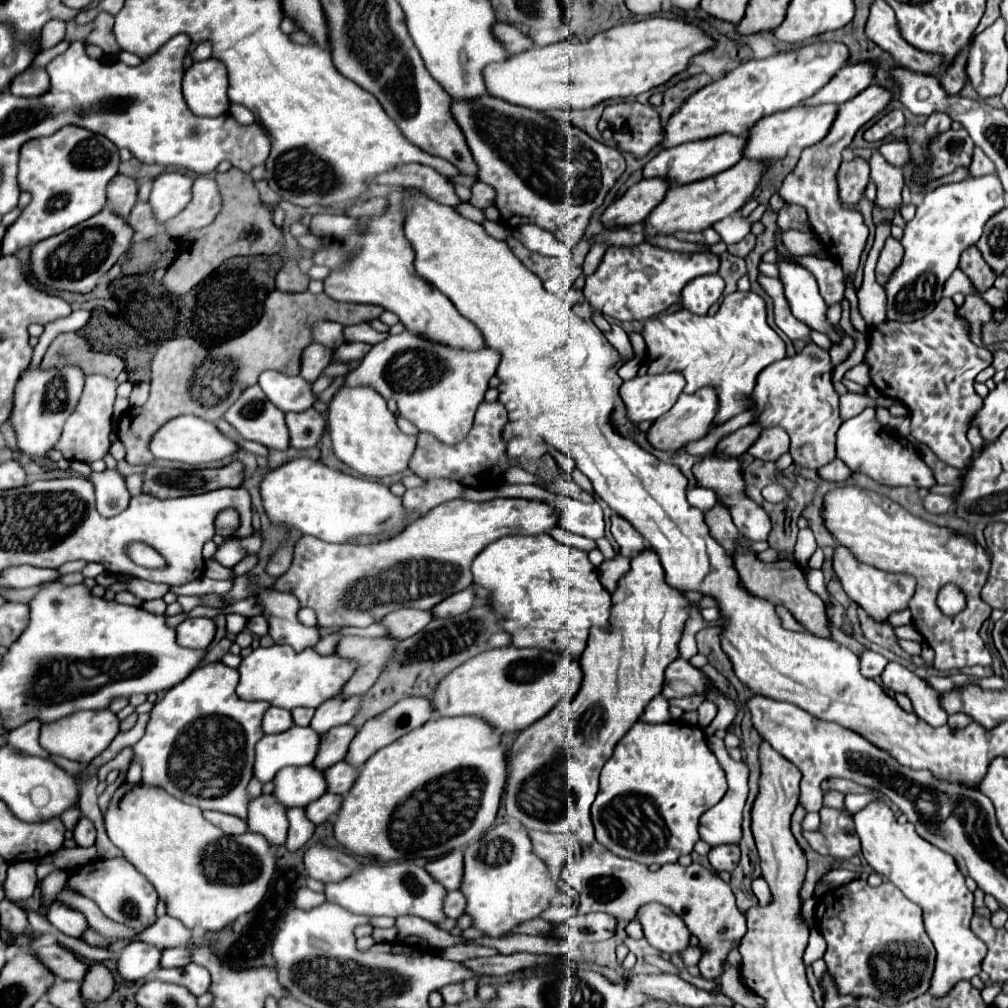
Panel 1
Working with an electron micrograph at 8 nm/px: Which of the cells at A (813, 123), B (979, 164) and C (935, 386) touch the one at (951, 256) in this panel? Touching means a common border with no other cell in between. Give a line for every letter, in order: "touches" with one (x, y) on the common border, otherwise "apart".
A: apart
B: touches (981, 175)
C: touches (915, 319)

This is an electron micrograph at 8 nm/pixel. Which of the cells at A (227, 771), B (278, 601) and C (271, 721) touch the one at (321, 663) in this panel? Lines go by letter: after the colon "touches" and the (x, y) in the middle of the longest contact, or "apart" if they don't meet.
A: touches (246, 699)
B: touches (293, 647)
C: touches (281, 707)

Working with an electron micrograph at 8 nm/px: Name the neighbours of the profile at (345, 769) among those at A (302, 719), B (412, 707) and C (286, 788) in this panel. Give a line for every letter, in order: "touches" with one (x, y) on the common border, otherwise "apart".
A: apart
B: touches (351, 764)
C: touches (325, 780)

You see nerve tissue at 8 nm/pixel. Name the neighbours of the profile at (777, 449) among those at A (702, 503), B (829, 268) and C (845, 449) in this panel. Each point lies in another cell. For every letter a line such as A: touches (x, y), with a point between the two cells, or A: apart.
A: apart
B: apart
C: apart

